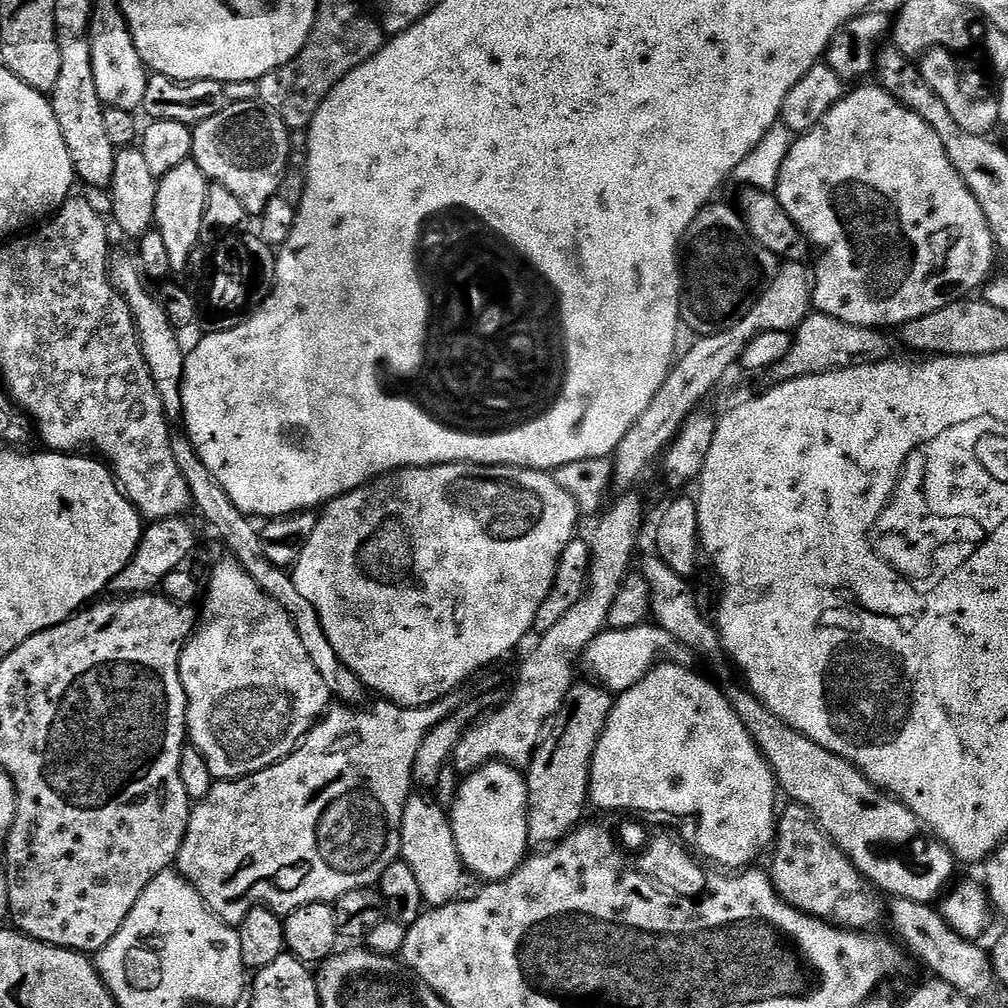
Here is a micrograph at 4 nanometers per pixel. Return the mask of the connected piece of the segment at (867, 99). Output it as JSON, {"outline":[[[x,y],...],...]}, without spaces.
{"outline":[[[856,86],[856,88],[845,94],[840,101],[837,102],[833,108],[828,111],[825,116],[814,125],[810,131],[803,134],[797,135],[793,139],[792,145],[790,146],[790,154],[786,154],[786,162],[782,162],[782,170],[778,174],[778,182],[774,189],[774,195],[776,196],[778,202],[782,206],[782,210],[789,215],[790,219],[793,220],[794,226],[798,228],[805,239],[808,240],[809,245],[813,249],[816,248],[820,251],[820,257],[816,260],[816,272],[811,273],[810,279],[812,282],[812,306],[813,309],[822,314],[826,314],[830,318],[838,318],[842,322],[847,324],[853,324],[859,328],[874,328],[877,330],[889,330],[888,328],[895,329],[901,324],[910,322],[911,320],[917,320],[922,318],[926,314],[934,314],[934,310],[942,310],[942,306],[951,304],[952,301],[967,297],[976,287],[979,289],[981,285],[985,283],[993,275],[994,269],[992,269],[992,263],[995,262],[996,256],[998,257],[998,249],[992,238],[992,231],[990,226],[986,222],[986,214],[982,214],[982,206],[978,206],[978,198],[974,198],[974,194],[970,194],[970,190],[966,186],[966,182],[962,182],[962,178],[958,174],[958,170],[954,170],[954,166],[950,162],[950,158],[946,154],[946,146],[942,146],[942,138],[938,138],[938,134],[934,130],[930,130],[930,126],[926,126],[926,122],[922,122],[922,118],[918,118],[918,114],[914,114],[906,106],[902,106],[897,102],[893,96],[884,91],[883,88],[879,86],[871,86],[872,88],[860,88],[864,86]]]}

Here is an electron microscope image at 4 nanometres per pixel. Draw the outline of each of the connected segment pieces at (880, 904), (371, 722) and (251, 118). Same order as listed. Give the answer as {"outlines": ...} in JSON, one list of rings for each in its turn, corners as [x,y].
{"outlines":[[[[788,802],[785,803],[785,805],[785,808],[783,805],[782,811],[779,813],[776,822],[776,835],[774,837],[774,849],[776,848],[776,853],[772,856],[772,868],[770,867],[772,884],[776,887],[776,892],[780,895],[781,900],[784,900],[790,906],[797,908],[799,912],[804,912],[807,916],[813,916],[815,920],[821,920],[827,924],[832,924],[835,928],[842,928],[850,932],[866,932],[875,929],[875,924],[878,923],[880,919],[883,921],[886,916],[886,904],[882,899],[881,893],[877,891],[871,880],[865,878],[865,876],[863,876],[863,874],[861,874],[860,871],[851,864],[844,851],[820,829],[819,824],[812,819],[812,812],[810,810],[806,810],[801,804]]],[[[449,694],[421,708],[401,708],[399,704],[387,702],[376,702],[380,704],[374,705],[373,708],[329,707],[286,759],[270,765],[266,770],[244,776],[241,780],[221,780],[213,783],[210,794],[206,794],[206,798],[195,801],[188,818],[188,829],[184,835],[184,841],[176,856],[175,871],[192,884],[194,890],[198,890],[204,903],[219,920],[233,926],[239,926],[246,918],[246,914],[254,907],[266,907],[274,913],[287,914],[307,904],[332,904],[338,898],[342,898],[342,894],[350,894],[350,890],[379,885],[386,866],[390,866],[400,856],[402,814],[414,788],[412,767],[414,758],[418,754],[418,746],[431,728],[438,726],[438,722],[445,720],[451,712],[460,709],[462,700],[458,697],[459,695]]],[[[228,102],[218,114],[210,114],[210,118],[192,128],[191,160],[211,183],[221,184],[249,217],[256,218],[266,202],[281,191],[290,164],[284,135],[280,121],[259,103]]]]}

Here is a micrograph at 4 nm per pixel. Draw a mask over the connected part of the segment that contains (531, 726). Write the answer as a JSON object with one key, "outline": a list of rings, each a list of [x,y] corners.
{"outline":[[[620,494],[595,521],[596,529],[590,535],[592,564],[588,567],[588,587],[584,596],[570,610],[566,610],[566,614],[544,636],[537,639],[538,644],[518,670],[512,693],[506,696],[499,707],[489,711],[462,734],[450,761],[451,767],[456,767],[460,774],[473,772],[483,764],[493,762],[509,764],[511,768],[521,770],[530,767],[546,729],[562,710],[567,692],[574,685],[572,676],[575,664],[577,667],[590,642],[605,629],[610,605],[618,594],[620,583],[633,571],[632,551],[636,548],[636,539],[640,536],[640,526],[644,522],[640,517],[644,500],[632,495],[636,494]]]}

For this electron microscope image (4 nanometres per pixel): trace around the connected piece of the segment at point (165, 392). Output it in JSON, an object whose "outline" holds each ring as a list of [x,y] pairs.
{"outline":[[[113,251],[109,255],[110,277],[120,295],[123,296],[132,311],[132,318],[136,326],[136,338],[140,344],[140,350],[144,355],[144,361],[148,364],[148,373],[152,375],[152,381],[156,383],[156,389],[160,400],[164,404],[164,411],[169,417],[179,417],[182,409],[180,406],[180,382],[184,376],[185,353],[180,353],[180,344],[164,317],[162,304],[155,295],[152,296],[144,289],[146,284],[142,272],[137,267],[135,259]]]}

